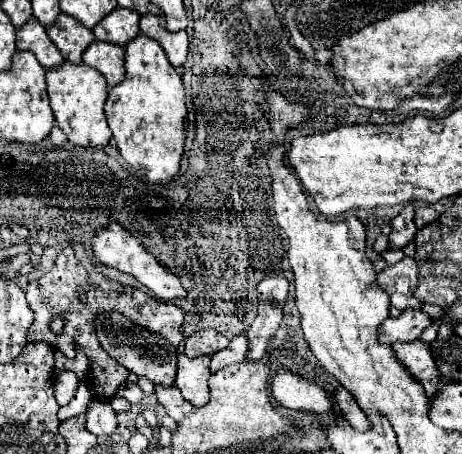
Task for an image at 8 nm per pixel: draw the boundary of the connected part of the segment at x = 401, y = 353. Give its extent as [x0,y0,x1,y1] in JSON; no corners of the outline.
[391,342,439,398]

